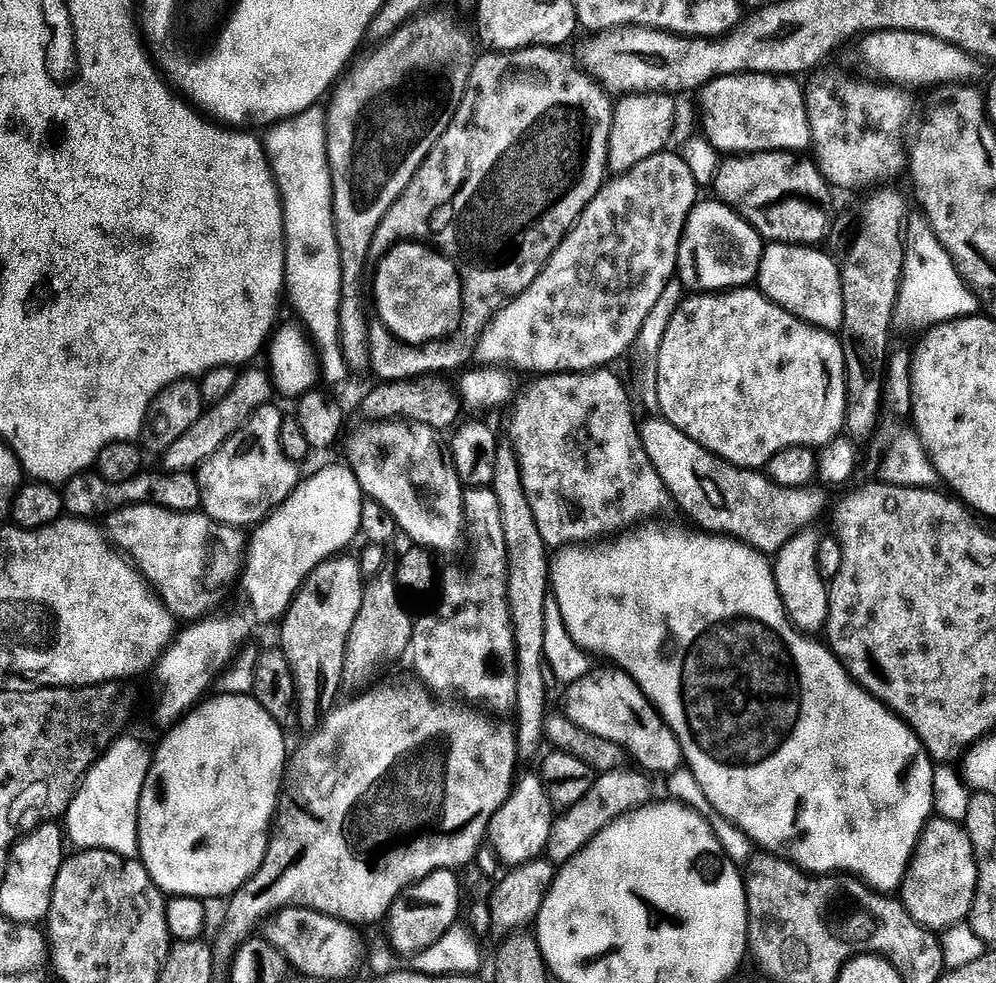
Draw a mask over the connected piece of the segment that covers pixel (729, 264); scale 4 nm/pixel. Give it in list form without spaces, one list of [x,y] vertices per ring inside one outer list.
[[[715,198],[701,199],[690,214],[684,227],[684,236],[680,239],[678,279],[685,289],[695,290],[700,294],[727,292],[733,288],[749,287],[760,275],[760,263],[764,257],[765,247],[764,237],[758,234],[758,230],[754,230],[754,226],[746,223],[734,209]]]

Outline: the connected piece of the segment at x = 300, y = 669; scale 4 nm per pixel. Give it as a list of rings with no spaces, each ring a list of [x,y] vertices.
[[[344,554],[326,560],[308,575],[292,605],[279,621],[278,647],[284,652],[293,675],[294,716],[296,720],[300,719],[304,734],[311,734],[320,727],[324,687],[344,671],[344,655],[348,653],[348,639],[362,610],[365,587],[366,577],[353,557],[351,560],[348,554]]]

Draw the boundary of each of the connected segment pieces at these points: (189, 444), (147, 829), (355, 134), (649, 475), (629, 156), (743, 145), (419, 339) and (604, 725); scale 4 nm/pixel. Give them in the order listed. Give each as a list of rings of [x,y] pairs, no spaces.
[[[256,366],[245,367],[236,377],[234,390],[230,390],[230,394],[226,394],[226,398],[218,403],[205,407],[198,422],[194,422],[194,426],[190,426],[190,430],[186,430],[186,434],[182,434],[182,438],[178,438],[178,442],[174,442],[170,450],[163,452],[163,467],[167,471],[192,472],[199,469],[258,409],[269,404],[274,396],[272,379],[263,367],[252,367]]]
[[[213,695],[213,700],[205,699],[196,705],[179,722],[167,729],[164,741],[155,745],[150,774],[146,778],[146,786],[142,790],[140,799],[140,817],[138,818],[138,830],[140,831],[139,859],[146,866],[150,878],[160,887],[160,891],[173,896],[208,896],[231,897],[248,879],[259,870],[268,853],[268,837],[272,831],[276,805],[280,798],[280,789],[284,778],[284,769],[290,759],[290,747],[284,741],[284,728],[282,724],[271,717],[259,705],[253,695],[225,696]]]
[[[421,14],[417,16],[416,19],[409,20],[408,23],[402,25],[389,40],[383,41],[379,46],[376,46],[376,49],[361,62],[358,68],[354,69],[355,67],[353,67],[351,71],[335,85],[334,91],[330,96],[332,105],[327,105],[326,108],[329,170],[332,172],[333,218],[336,220],[338,253],[341,254],[342,268],[340,344],[341,354],[345,358],[345,364],[348,367],[349,373],[352,374],[364,371],[367,373],[372,366],[371,330],[369,328],[370,317],[368,318],[368,304],[364,301],[364,275],[366,275],[367,272],[369,275],[370,272],[370,261],[373,259],[372,243],[374,242],[374,234],[378,230],[382,218],[386,218],[390,206],[394,206],[394,202],[398,202],[398,198],[406,190],[406,186],[410,186],[414,174],[422,166],[422,162],[430,154],[430,150],[434,150],[438,138],[442,138],[442,134],[446,134],[446,130],[450,126],[450,122],[454,118],[454,114],[458,110],[462,98],[466,94],[466,86],[468,85],[470,74],[472,73],[472,66],[478,59],[477,53],[472,53],[471,38],[466,36],[452,21],[447,20],[444,16],[428,15],[432,14]]]
[[[597,368],[590,372],[558,372],[555,374],[544,374],[533,384],[528,384],[524,389],[515,393],[511,401],[510,409],[512,413],[508,416],[508,440],[513,454],[520,464],[520,474],[522,476],[522,486],[526,490],[526,498],[530,502],[530,510],[534,510],[534,522],[538,522],[538,531],[542,534],[547,547],[552,550],[559,550],[565,546],[573,545],[575,542],[592,542],[610,532],[617,533],[620,526],[628,522],[634,522],[638,518],[652,515],[663,508],[664,503],[669,503],[670,497],[667,488],[664,487],[662,478],[658,470],[650,462],[646,450],[640,441],[640,430],[638,419],[632,413],[632,400],[628,397],[628,392],[624,389],[624,384],[608,368]]]
[[[650,92],[628,94],[620,99],[615,101],[612,109],[608,147],[608,171],[612,174],[628,172],[638,166],[638,162],[646,162],[646,158],[665,151],[671,145],[668,143],[671,142],[672,131],[676,128],[676,104],[671,95]]]
[[[719,76],[699,93],[700,112],[704,115],[703,135],[722,154],[751,154],[753,152],[803,153],[811,149],[812,131],[804,88],[799,79],[791,76]]]
[[[418,244],[400,246],[408,246],[404,248],[404,270],[400,270],[402,276],[382,274],[382,278],[374,278],[376,304],[380,307],[378,318],[393,336],[405,344],[430,346],[451,335],[448,326],[458,314],[456,278],[446,262],[434,258]]]
[[[615,666],[597,667],[588,672],[576,684],[567,685],[564,708],[568,719],[590,734],[598,734],[610,742],[620,745],[629,757],[637,760],[645,773],[667,774],[684,764],[684,751],[676,735],[660,716],[644,691],[638,687],[627,672]]]

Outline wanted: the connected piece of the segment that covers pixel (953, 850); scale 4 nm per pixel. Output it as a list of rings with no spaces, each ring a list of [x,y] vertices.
[[[941,818],[929,820],[919,842],[912,863],[904,875],[902,903],[904,909],[929,930],[953,928],[955,924],[965,923],[972,909],[978,870],[976,852],[968,833],[959,823]]]

